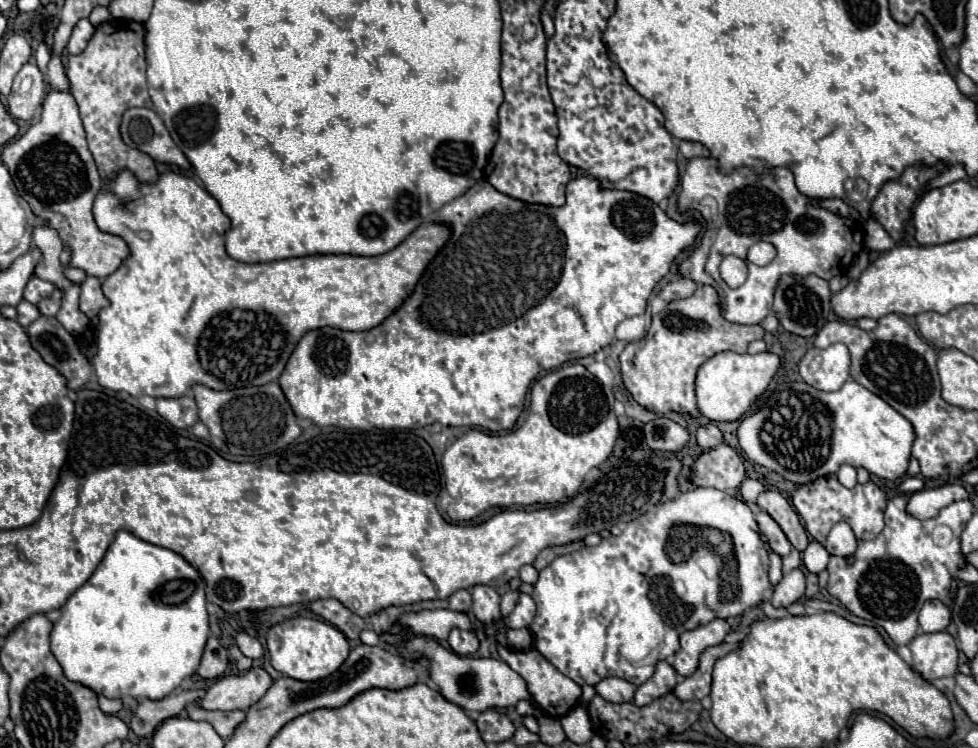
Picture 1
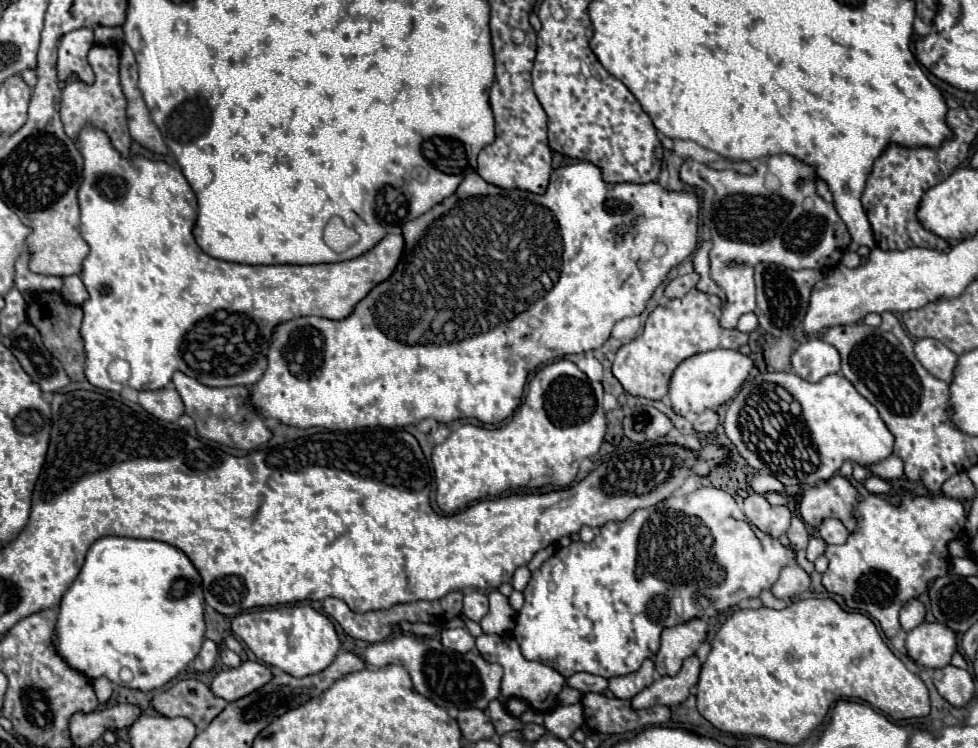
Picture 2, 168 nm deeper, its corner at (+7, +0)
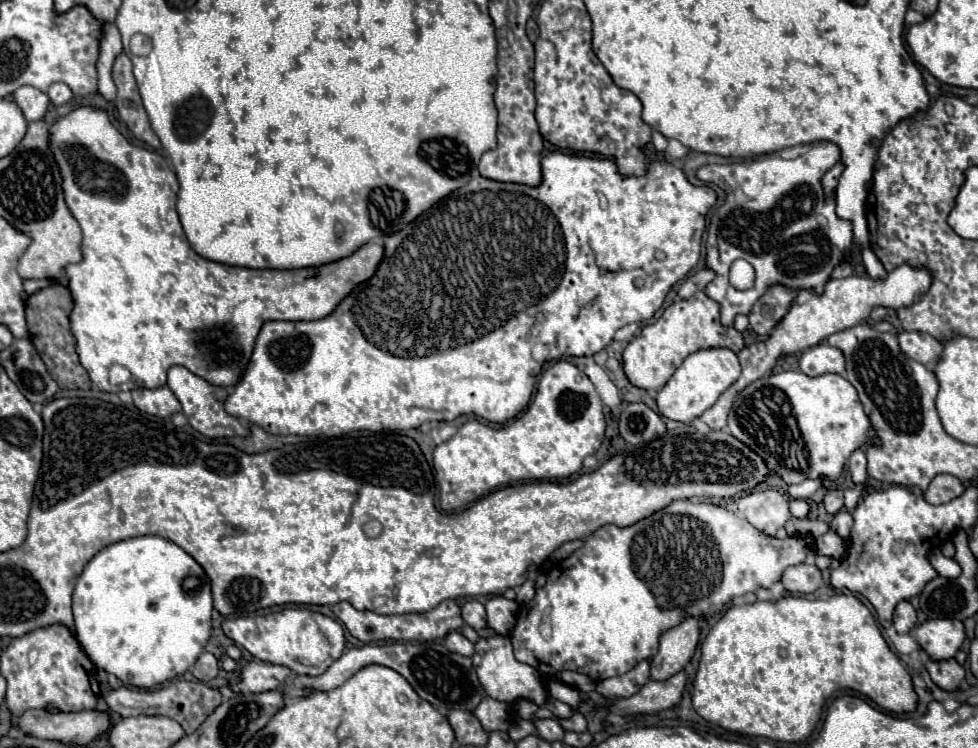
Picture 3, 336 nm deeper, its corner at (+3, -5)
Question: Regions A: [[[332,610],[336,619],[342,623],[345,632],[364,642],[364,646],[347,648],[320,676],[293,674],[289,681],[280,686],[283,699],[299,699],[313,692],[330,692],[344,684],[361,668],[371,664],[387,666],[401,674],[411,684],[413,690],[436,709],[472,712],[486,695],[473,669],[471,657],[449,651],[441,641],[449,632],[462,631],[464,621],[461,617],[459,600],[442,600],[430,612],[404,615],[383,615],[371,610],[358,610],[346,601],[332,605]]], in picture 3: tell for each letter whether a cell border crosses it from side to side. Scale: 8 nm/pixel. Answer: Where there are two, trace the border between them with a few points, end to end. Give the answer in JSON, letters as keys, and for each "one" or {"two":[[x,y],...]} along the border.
{"A":{"two":[[440,641],[384,640],[365,644]]}}

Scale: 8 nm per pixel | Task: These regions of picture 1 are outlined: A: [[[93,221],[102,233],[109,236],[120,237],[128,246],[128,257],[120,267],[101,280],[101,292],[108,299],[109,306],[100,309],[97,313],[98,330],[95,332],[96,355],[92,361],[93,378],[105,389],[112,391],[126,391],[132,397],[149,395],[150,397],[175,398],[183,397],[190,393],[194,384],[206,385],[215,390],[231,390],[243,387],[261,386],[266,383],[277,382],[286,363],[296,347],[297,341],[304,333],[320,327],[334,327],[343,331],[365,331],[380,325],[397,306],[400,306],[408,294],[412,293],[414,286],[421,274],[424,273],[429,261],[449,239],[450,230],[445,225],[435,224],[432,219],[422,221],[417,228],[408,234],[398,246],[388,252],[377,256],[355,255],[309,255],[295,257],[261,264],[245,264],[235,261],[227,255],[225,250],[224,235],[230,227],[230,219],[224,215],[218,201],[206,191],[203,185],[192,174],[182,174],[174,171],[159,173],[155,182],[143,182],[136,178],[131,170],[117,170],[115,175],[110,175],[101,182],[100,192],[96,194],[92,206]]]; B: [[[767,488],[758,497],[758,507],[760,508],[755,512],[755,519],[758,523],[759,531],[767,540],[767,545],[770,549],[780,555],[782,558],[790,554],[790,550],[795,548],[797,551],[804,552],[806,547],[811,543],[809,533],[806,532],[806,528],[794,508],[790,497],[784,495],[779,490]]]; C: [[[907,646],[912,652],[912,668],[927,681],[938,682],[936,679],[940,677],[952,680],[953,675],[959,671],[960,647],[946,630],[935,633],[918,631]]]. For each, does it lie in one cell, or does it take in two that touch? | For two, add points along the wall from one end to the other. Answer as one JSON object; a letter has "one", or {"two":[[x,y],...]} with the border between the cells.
{"A":"one","B":{"two":[[760,508],[769,514],[793,547]]},"C":"one"}

